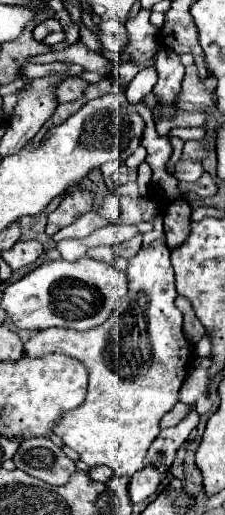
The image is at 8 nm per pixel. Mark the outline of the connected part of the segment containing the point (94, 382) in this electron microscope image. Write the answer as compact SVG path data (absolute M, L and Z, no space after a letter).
M165 237L163 239L157 239L153 241L149 247L141 247L141 251L129 259L129 267L127 267L127 277L129 277L129 293L121 299L119 307L113 311L113 315L99 327L93 327L89 331L75 331L75 329L45 329L45 331L39 331L35 335L31 335L31 339L25 343L25 355L29 357L45 357L45 355L51 355L51 353L59 353L59 355L69 355L73 359L79 359L87 371L89 371L89 385L87 385L87 397L83 401L83 407L77 407L73 411L67 411L63 413L63 419L59 419L53 427L53 433L59 435L63 439L63 443L71 449L75 449L81 457L81 461L85 461L89 467L95 467L95 465L109 465L113 469L115 475L127 475L131 477L135 471L143 469L145 467L145 455L147 455L147 449L149 445L153 443L153 439L159 435L159 421L161 417L173 409L173 405L177 403L177 393L179 393L179 387L183 385L185 377L187 377L187 369L195 357L195 351L193 351L193 345L185 339L183 335L183 315L181 311L175 307L175 297L177 297L177 291L175 291L175 277L173 277L173 267L169 263L169 247L165 243Z

